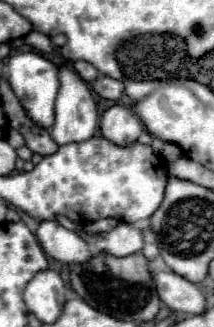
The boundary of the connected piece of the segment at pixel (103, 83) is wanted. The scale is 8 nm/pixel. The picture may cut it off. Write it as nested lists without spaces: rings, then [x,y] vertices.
[[[98,76],[92,82],[92,88],[100,98],[106,98],[106,100],[120,100],[120,96],[124,94],[124,84],[108,76]]]

